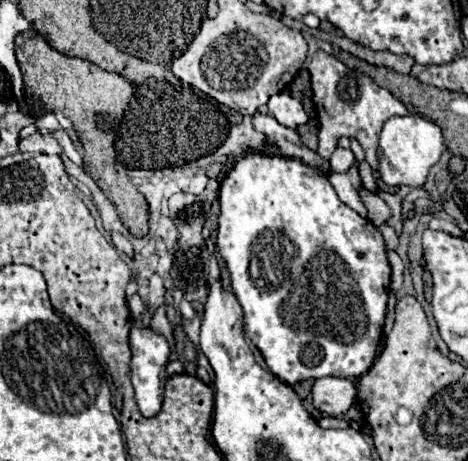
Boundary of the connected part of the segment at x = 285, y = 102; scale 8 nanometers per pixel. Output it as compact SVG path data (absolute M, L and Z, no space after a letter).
M288 93L272 95L272 99L268 101L268 109L270 109L270 115L276 117L278 123L282 123L290 129L296 129L298 125L308 121L308 115L302 109L302 103L296 101L294 97L290 97Z

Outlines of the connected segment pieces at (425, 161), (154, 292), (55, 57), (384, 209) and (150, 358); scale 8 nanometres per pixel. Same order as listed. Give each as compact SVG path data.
M404 115L390 117L382 131L378 143L378 173L386 185L410 185L422 187L430 167L440 159L444 151L444 139L438 125L420 117L420 115Z
M152 275L152 279L150 279L150 297L148 299L152 303L160 305L160 303L164 303L164 291L166 291L166 287L164 287L162 277L160 275Z
M28 29L16 37L16 59L24 75L24 87L42 99L46 111L64 113L72 123L82 141L82 161L86 175L96 181L102 193L112 201L126 229L148 229L148 203L144 195L130 183L124 167L116 163L114 137L116 131L110 121L122 121L124 109L132 97L132 85L118 73L108 73L98 65L68 57L52 49L42 35Z
M360 187L360 199L364 201L364 205L368 209L368 219L374 225L386 223L386 219L390 217L390 209L388 209L388 205L378 195L372 195L368 189L362 189Z
M132 325L130 351L132 351L132 385L136 391L136 403L144 417L154 417L160 411L162 399L164 399L164 383L168 379L166 365L170 359L170 345L168 345L166 337L156 333L154 329Z

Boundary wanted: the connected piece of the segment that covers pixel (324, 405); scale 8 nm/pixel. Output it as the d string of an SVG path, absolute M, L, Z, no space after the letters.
M322 377L314 381L312 397L314 397L314 407L318 411L336 417L352 407L356 397L356 387L350 379Z

